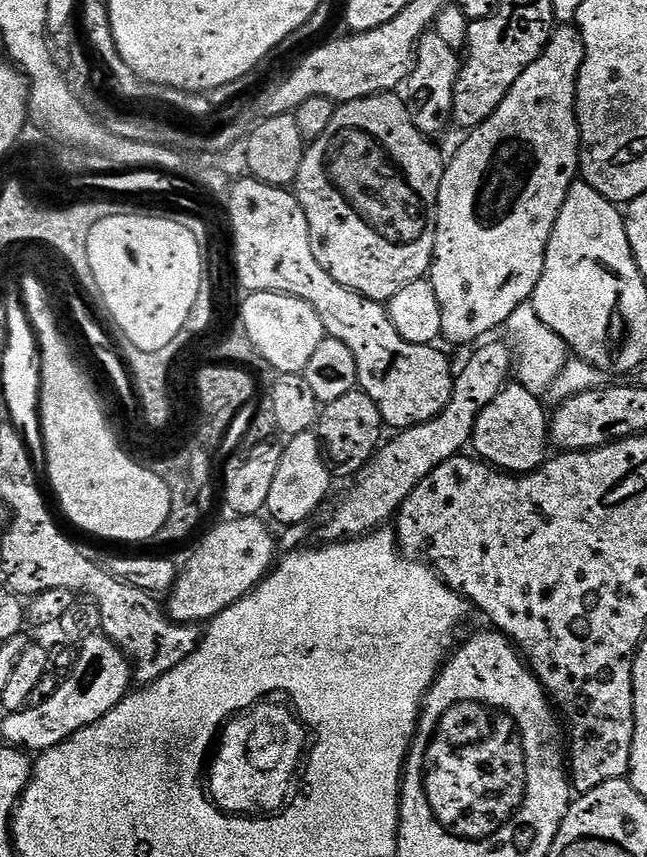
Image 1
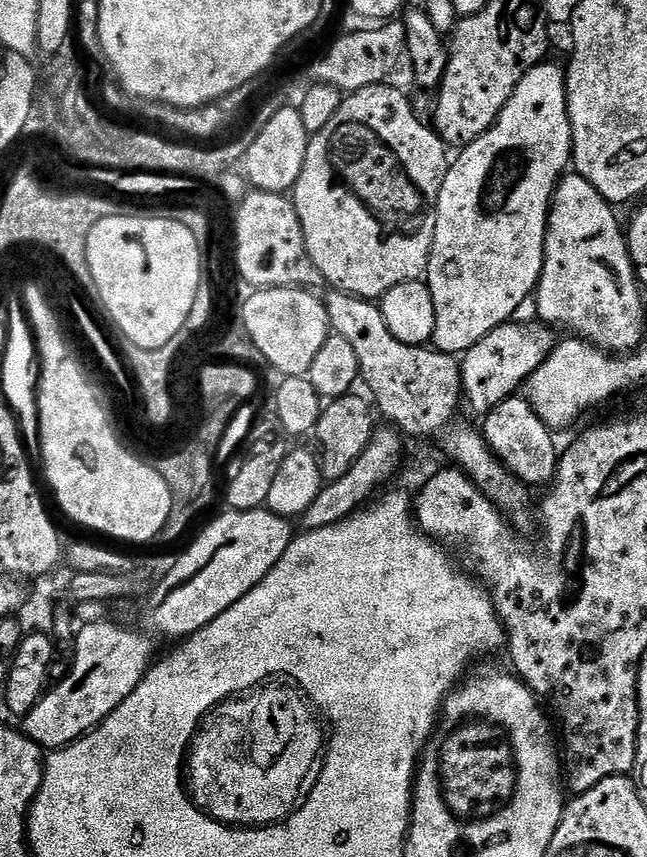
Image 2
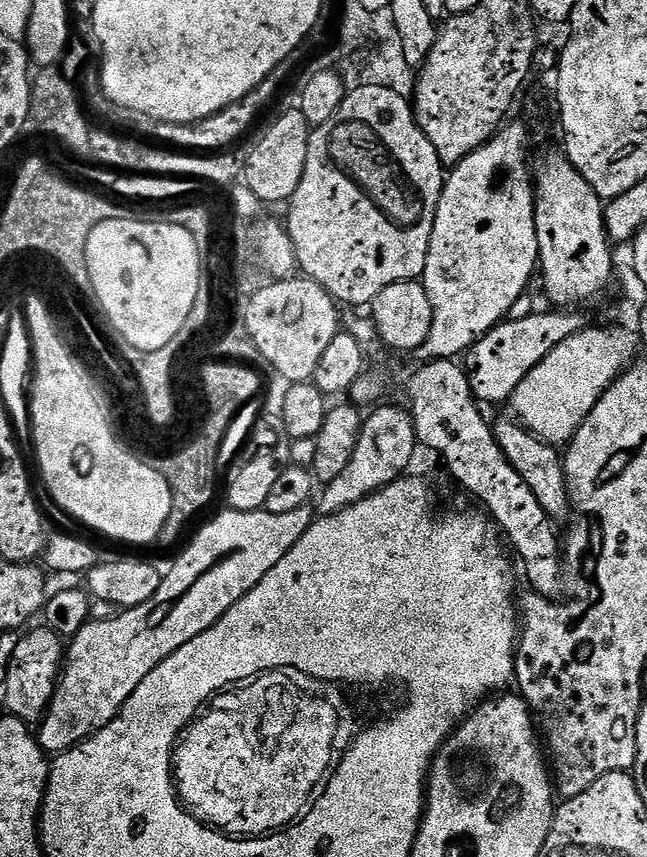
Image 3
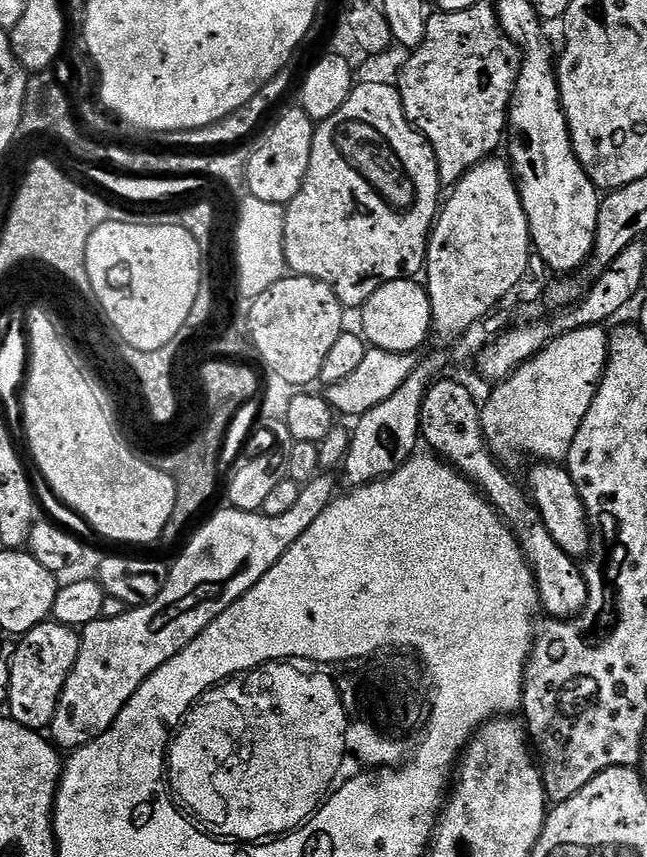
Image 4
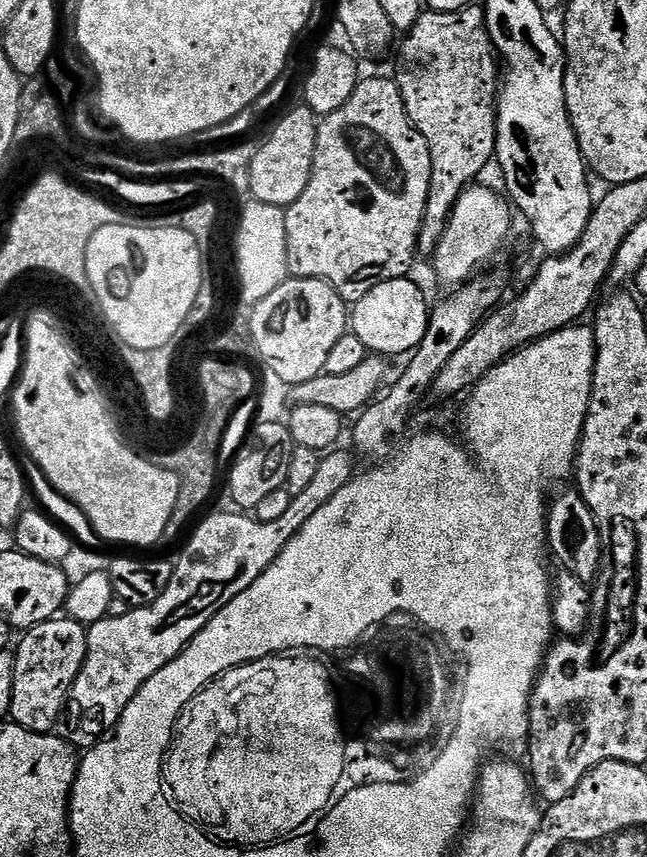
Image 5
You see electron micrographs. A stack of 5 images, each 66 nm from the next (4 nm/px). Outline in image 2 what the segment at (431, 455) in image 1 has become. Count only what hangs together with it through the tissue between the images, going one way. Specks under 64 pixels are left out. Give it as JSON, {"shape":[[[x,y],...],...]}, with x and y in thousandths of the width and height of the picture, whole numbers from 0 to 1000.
{"shape":[[[787,376],[751,390],[745,399],[716,412],[709,424],[722,478],[725,476],[737,488],[747,488],[764,474],[799,461],[825,432],[832,432],[859,406],[862,392],[853,387],[858,386],[839,376]]]}

